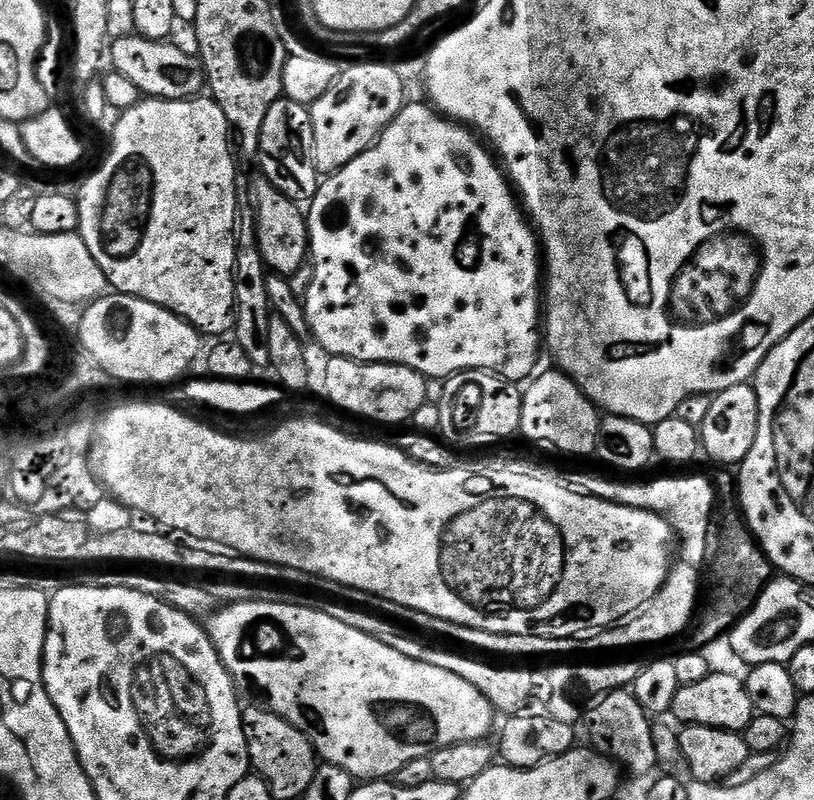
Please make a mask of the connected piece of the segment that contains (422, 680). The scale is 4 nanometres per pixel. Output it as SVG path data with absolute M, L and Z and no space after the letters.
M240 600L226 605L221 612L213 611L206 627L237 689L268 700L264 702L271 711L306 734L323 763L346 770L357 781L395 777L397 768L418 750L467 740L480 742L492 728L494 709L478 686L470 686L466 678L450 674L450 670L398 654L386 642L362 634L362 630L342 622L331 611L319 612L304 604L283 604L280 600Z

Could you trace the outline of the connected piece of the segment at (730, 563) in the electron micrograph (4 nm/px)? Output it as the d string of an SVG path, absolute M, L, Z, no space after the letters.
M716 470L720 472L711 473L710 479L716 485L716 510L714 513L714 527L712 529L711 539L714 541L714 547L710 552L710 561L712 565L706 570L706 592L708 588L708 597L706 595L702 600L702 611L699 613L698 622L700 625L691 629L687 647L692 650L707 649L707 644L712 644L720 635L731 633L732 627L747 614L754 606L754 602L760 596L760 591L767 586L768 581L773 579L774 569L768 557L765 556L756 539L752 537L752 532L748 525L744 523L743 515L738 507L738 488L734 483L734 476L728 470Z

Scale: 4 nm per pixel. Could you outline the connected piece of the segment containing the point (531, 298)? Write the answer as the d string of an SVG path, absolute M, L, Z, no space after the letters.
M405 103L404 109L392 119L390 126L386 126L375 144L358 154L354 162L321 179L315 198L307 205L312 280L310 276L302 303L311 339L316 339L328 356L345 356L364 364L401 364L421 372L426 378L447 378L456 372L483 368L503 380L527 381L537 371L536 359L540 356L540 348L542 352L542 245L489 145L471 128L441 116L431 103L423 103Z

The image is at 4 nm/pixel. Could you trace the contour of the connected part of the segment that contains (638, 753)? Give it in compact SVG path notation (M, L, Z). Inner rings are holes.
M617 690L607 693L599 697L589 708L592 709L589 712L587 709L586 720L588 716L588 728L592 731L593 738L605 744L603 747L607 755L615 758L621 769L629 768L634 775L644 776L652 767L657 767L658 761L650 731L650 717L645 705L638 703L631 691Z

